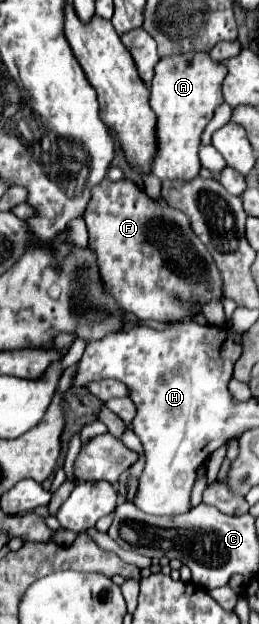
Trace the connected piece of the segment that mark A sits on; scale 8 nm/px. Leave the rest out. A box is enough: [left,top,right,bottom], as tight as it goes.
[151,52,227,180]

